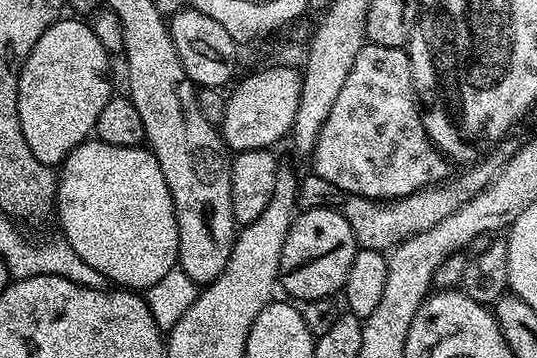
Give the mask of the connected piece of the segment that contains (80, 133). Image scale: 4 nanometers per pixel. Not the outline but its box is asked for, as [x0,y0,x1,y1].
[19,18,113,166]

